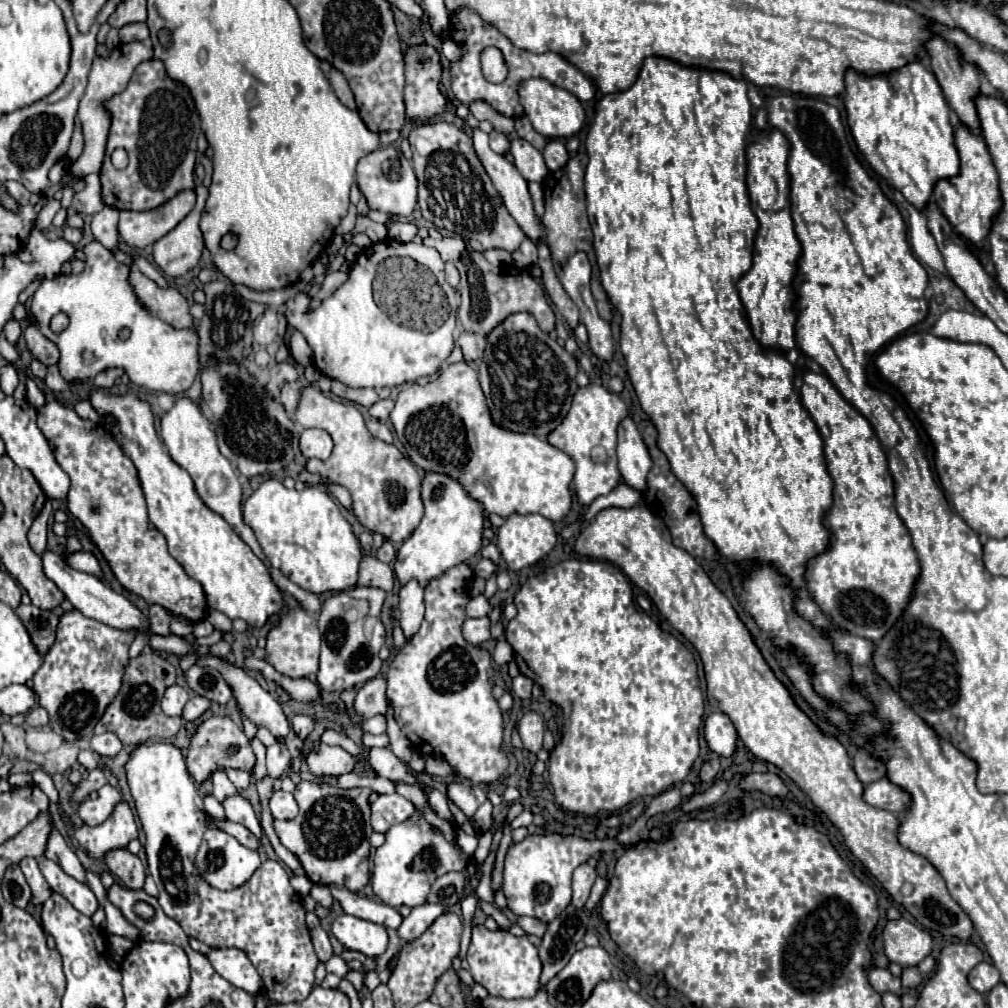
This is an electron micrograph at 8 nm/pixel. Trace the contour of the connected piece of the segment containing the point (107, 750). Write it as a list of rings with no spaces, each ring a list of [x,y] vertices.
[[[101,733],[91,737],[91,749],[101,757],[113,757],[121,751],[121,747],[123,745],[115,733]]]

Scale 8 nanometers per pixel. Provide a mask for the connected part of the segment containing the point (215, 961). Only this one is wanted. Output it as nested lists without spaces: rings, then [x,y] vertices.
[[[213,949],[209,955],[209,961],[213,969],[225,977],[235,987],[241,987],[249,995],[257,995],[263,989],[263,981],[253,967],[253,963],[247,959],[247,955],[239,949]]]

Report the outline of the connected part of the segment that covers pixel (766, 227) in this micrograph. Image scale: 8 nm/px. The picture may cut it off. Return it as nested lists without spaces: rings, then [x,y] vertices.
[[[777,129],[755,133],[753,143],[747,147],[747,191],[753,213],[759,219],[753,245],[753,265],[737,281],[741,303],[747,311],[747,319],[753,337],[763,349],[787,353],[795,347],[795,309],[793,309],[793,287],[791,281],[797,271],[797,259],[801,245],[795,237],[795,227],[789,209],[789,173],[787,173],[789,141]]]

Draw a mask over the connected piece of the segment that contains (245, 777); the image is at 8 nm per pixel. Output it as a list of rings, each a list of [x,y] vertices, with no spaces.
[[[229,769],[227,777],[237,787],[237,791],[245,791],[249,787],[249,781],[251,781],[251,773],[239,771],[239,769]]]

